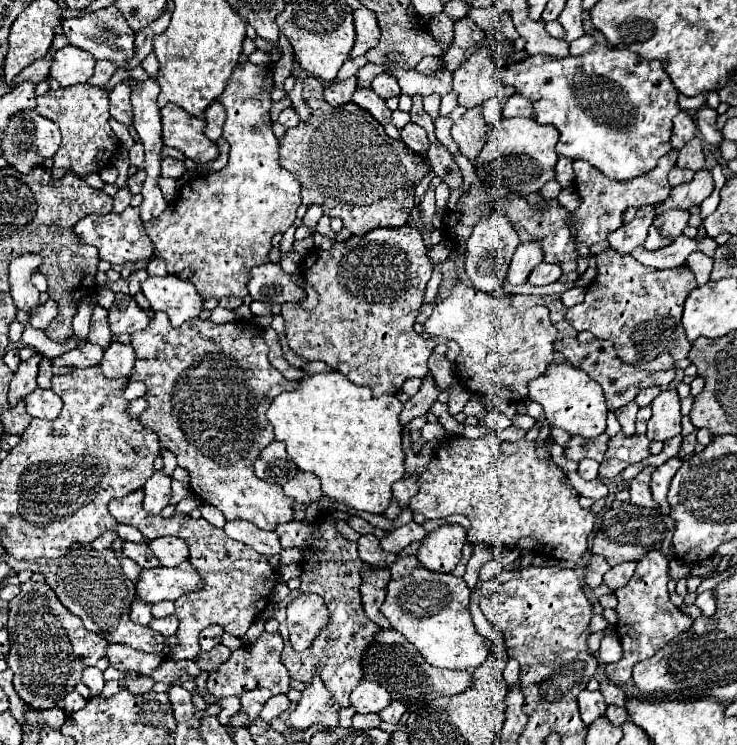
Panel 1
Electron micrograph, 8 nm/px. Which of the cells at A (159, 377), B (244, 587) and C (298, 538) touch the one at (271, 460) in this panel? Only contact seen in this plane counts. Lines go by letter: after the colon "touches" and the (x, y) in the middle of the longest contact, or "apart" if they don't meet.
A: touches (256, 474)
B: apart
C: apart

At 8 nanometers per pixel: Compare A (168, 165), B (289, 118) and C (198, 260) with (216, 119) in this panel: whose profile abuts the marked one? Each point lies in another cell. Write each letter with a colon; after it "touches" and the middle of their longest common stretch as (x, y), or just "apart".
A: apart
B: apart
C: touches (225, 115)

